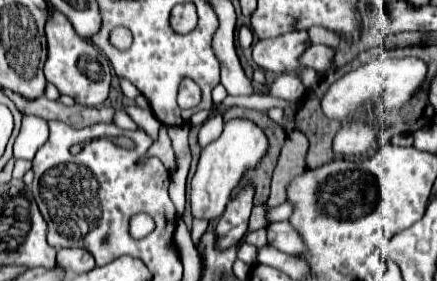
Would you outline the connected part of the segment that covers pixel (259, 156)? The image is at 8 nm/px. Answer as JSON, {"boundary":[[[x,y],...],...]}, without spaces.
{"boundary":[[[233,118],[225,122],[221,136],[201,150],[199,166],[191,180],[193,216],[207,218],[207,220],[221,216],[225,212],[225,206],[229,204],[231,192],[237,188],[237,184],[249,170],[257,168],[257,164],[263,160],[267,150],[269,150],[269,140],[257,124],[245,118]]]}

